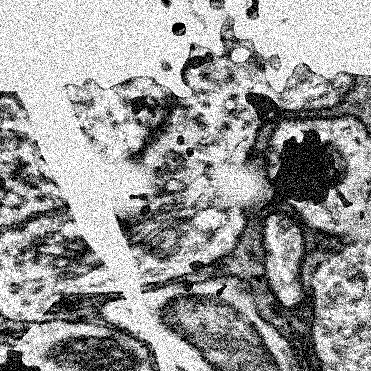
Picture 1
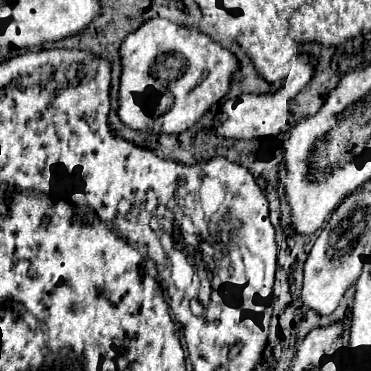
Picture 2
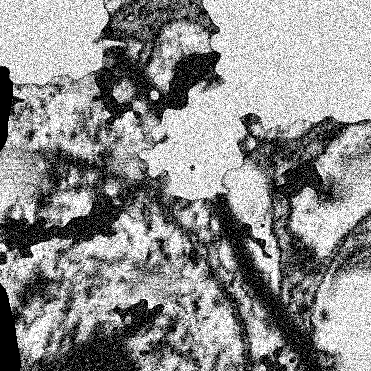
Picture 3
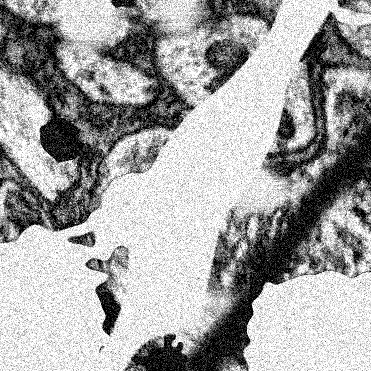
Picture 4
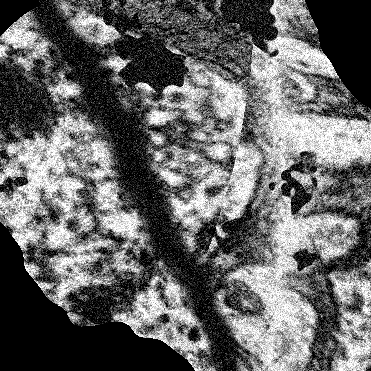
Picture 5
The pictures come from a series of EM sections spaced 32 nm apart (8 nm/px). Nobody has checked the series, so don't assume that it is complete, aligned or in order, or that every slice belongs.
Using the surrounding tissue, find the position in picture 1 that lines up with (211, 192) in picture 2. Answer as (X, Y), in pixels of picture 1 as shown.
(209, 219)

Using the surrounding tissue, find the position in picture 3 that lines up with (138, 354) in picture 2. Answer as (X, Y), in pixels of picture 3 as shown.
(193, 326)

